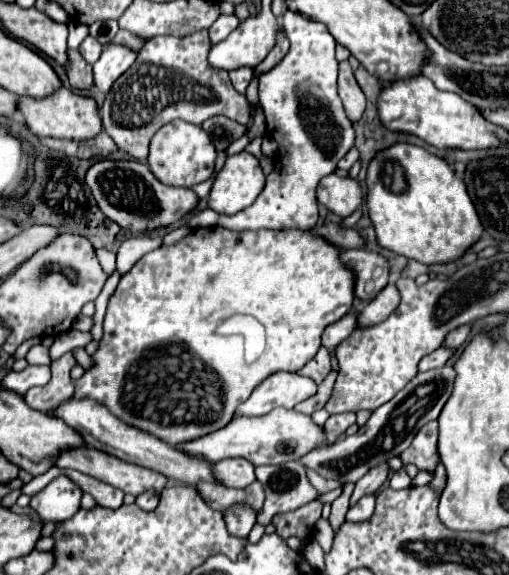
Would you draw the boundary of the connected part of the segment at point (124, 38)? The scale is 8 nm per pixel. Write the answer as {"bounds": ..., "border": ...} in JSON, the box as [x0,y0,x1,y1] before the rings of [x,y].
{"bounds":[114,30,146,52],"border":[[[120,30],[120,32],[116,34],[116,38],[114,38],[114,44],[124,44],[124,46],[136,50],[136,52],[140,50],[140,46],[144,46],[144,42],[146,42],[146,40],[136,38],[136,34],[132,34],[132,32],[128,32],[128,30]]]}

